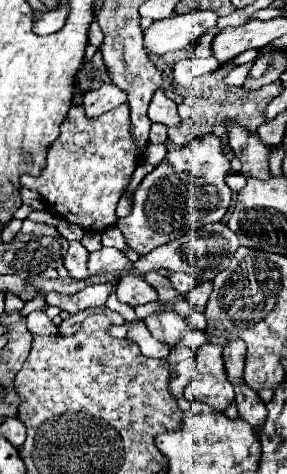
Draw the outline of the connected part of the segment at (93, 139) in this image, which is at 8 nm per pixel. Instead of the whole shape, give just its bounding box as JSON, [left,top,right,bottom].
[21,104,137,230]

